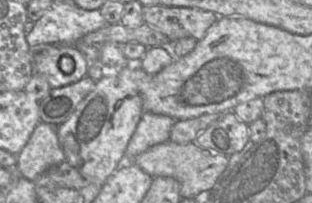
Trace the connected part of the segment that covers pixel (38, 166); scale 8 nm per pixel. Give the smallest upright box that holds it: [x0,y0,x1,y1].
[17,122,65,181]

